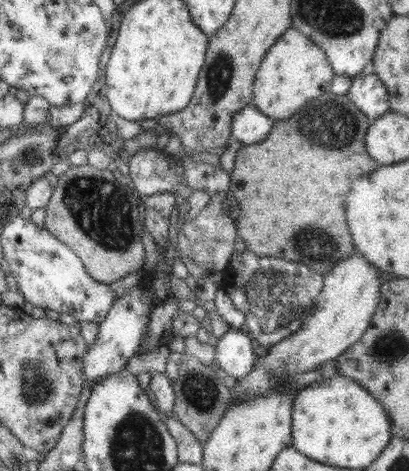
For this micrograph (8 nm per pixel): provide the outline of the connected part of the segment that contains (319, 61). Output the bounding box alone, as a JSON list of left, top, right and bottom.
[252,26,334,121]

